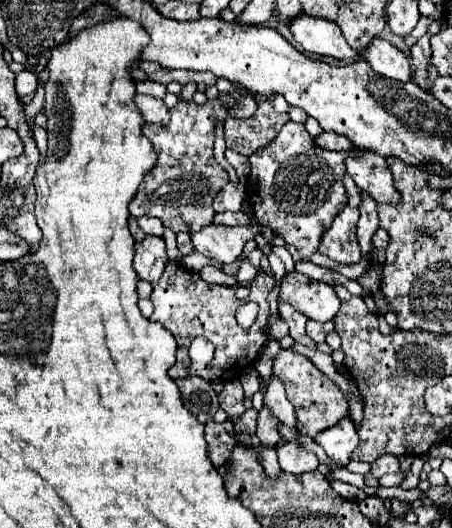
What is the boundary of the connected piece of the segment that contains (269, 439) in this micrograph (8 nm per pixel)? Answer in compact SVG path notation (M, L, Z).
M263 408L259 412L259 422L257 422L257 438L261 440L261 444L265 446L277 446L279 444L279 432L277 432L277 424L279 420L275 416L271 416L271 412L267 408Z

